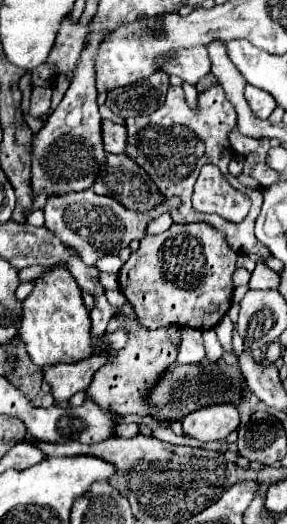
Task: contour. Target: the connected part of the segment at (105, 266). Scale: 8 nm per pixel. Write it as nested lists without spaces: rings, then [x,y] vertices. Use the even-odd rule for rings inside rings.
[[[107,256],[105,260],[101,260],[99,264],[97,264],[97,268],[101,270],[101,272],[119,272],[119,268],[123,266],[123,262],[119,260],[119,256]]]

